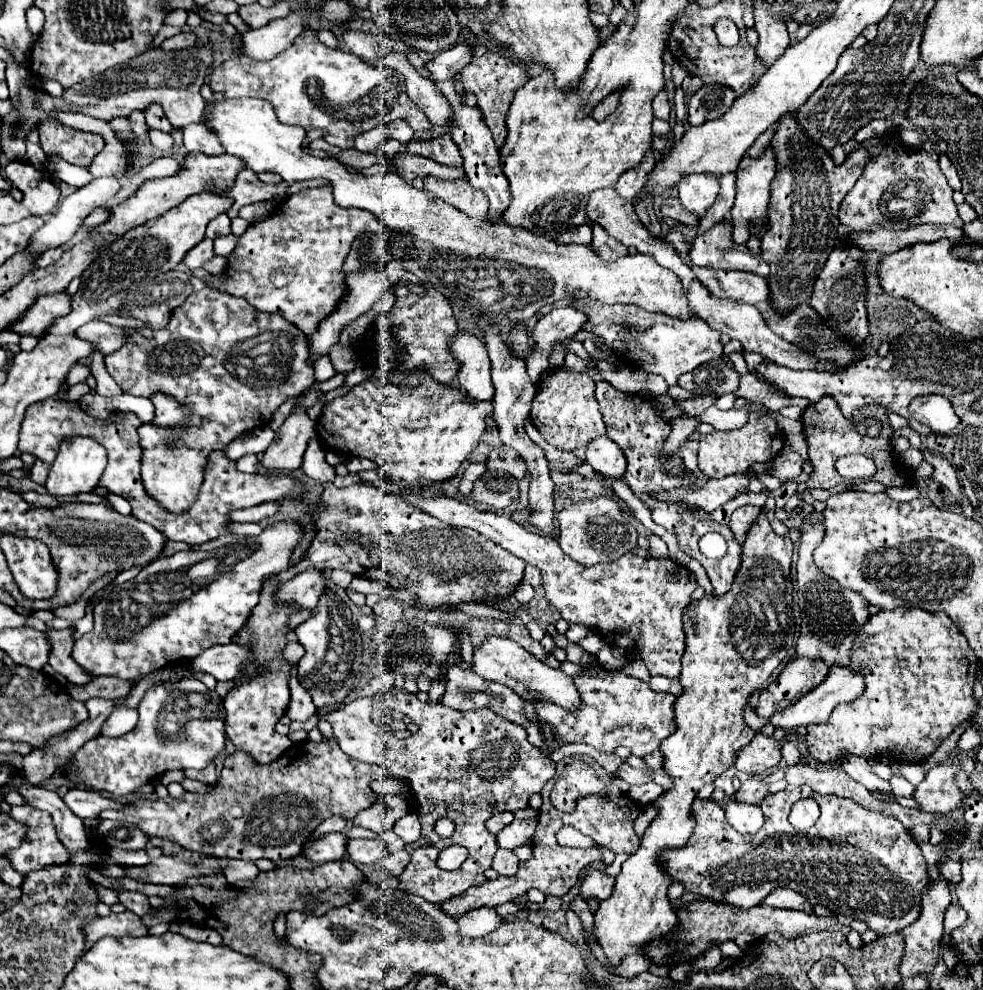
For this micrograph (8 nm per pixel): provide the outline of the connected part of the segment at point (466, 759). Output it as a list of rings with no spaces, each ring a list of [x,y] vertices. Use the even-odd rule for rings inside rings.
[[[398,687],[374,697],[354,699],[344,709],[338,709],[330,715],[320,715],[320,721],[328,721],[332,725],[334,737],[346,755],[364,763],[376,763],[396,779],[410,785],[420,805],[418,815],[422,823],[422,835],[430,837],[434,845],[416,849],[412,853],[410,863],[398,877],[398,887],[438,905],[462,895],[468,887],[480,885],[486,879],[484,871],[492,865],[496,837],[488,833],[484,823],[496,813],[514,813],[518,809],[526,809],[530,805],[530,797],[540,793],[546,781],[550,781],[556,773],[556,763],[546,753],[528,743],[526,731],[520,725],[504,721],[490,709],[454,711],[434,701],[420,701],[414,693]],[[378,697],[384,699],[386,709],[404,713],[402,721],[410,731],[408,737],[398,739],[390,729],[376,731],[380,727],[376,727],[372,721],[372,713],[380,709]],[[442,817],[456,825],[456,831],[450,839],[440,837],[434,831],[434,823]],[[454,843],[466,847],[470,855],[460,869],[446,873],[436,863],[438,853]]]

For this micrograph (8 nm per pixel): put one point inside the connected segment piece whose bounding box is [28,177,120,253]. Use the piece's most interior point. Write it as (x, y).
(60, 228)

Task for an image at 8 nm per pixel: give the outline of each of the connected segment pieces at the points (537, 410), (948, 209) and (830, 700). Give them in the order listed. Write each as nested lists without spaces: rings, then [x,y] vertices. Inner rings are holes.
[[[554,369],[544,373],[544,377],[538,381],[538,393],[532,401],[530,417],[542,439],[562,451],[584,449],[588,441],[606,435],[600,407],[594,397],[594,379],[576,371]]]
[[[890,143],[864,145],[868,149],[868,165],[856,181],[854,189],[848,191],[840,205],[838,219],[850,231],[872,231],[872,229],[908,229],[922,223],[944,223],[962,227],[962,219],[956,213],[952,199],[952,187],[938,167],[938,155],[928,151],[898,149]]]
[[[830,667],[828,677],[826,677],[816,689],[812,689],[808,695],[804,695],[800,701],[796,701],[794,705],[786,707],[784,711],[778,711],[778,713],[770,719],[770,723],[772,723],[774,727],[784,729],[784,731],[794,731],[794,729],[798,729],[798,727],[822,723],[822,721],[826,721],[826,719],[830,717],[830,713],[832,713],[832,709],[834,709],[836,705],[848,703],[848,701],[856,699],[856,697],[862,693],[862,689],[864,689],[864,679],[862,679],[862,675],[856,675],[856,673],[852,673],[850,669]]]

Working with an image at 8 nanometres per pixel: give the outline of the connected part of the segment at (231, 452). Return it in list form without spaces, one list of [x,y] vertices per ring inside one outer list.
[[[260,427],[260,429],[254,429],[254,431],[248,431],[248,433],[240,435],[224,451],[230,459],[238,461],[246,453],[254,453],[254,455],[264,453],[274,437],[276,437],[276,433],[270,427]]]

